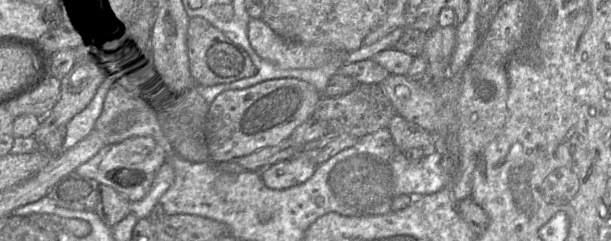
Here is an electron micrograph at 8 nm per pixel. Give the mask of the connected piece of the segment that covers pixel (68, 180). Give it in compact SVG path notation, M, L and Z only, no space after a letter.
M73 171L52 186L46 196L59 207L93 212L98 202L98 185L97 181Z

